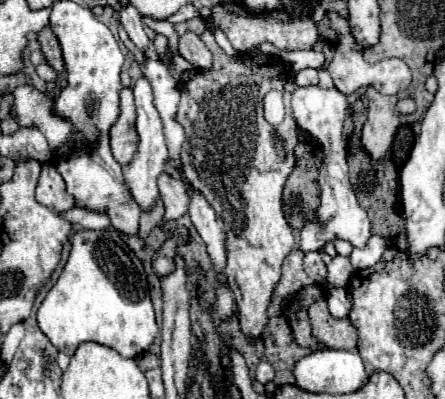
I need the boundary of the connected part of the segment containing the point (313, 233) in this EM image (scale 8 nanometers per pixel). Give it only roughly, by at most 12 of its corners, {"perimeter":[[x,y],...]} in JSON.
{"perimeter":[[296,88],[296,124],[322,146],[318,222],[300,230],[302,252],[336,238],[349,256],[372,236],[348,180],[336,88]]}

